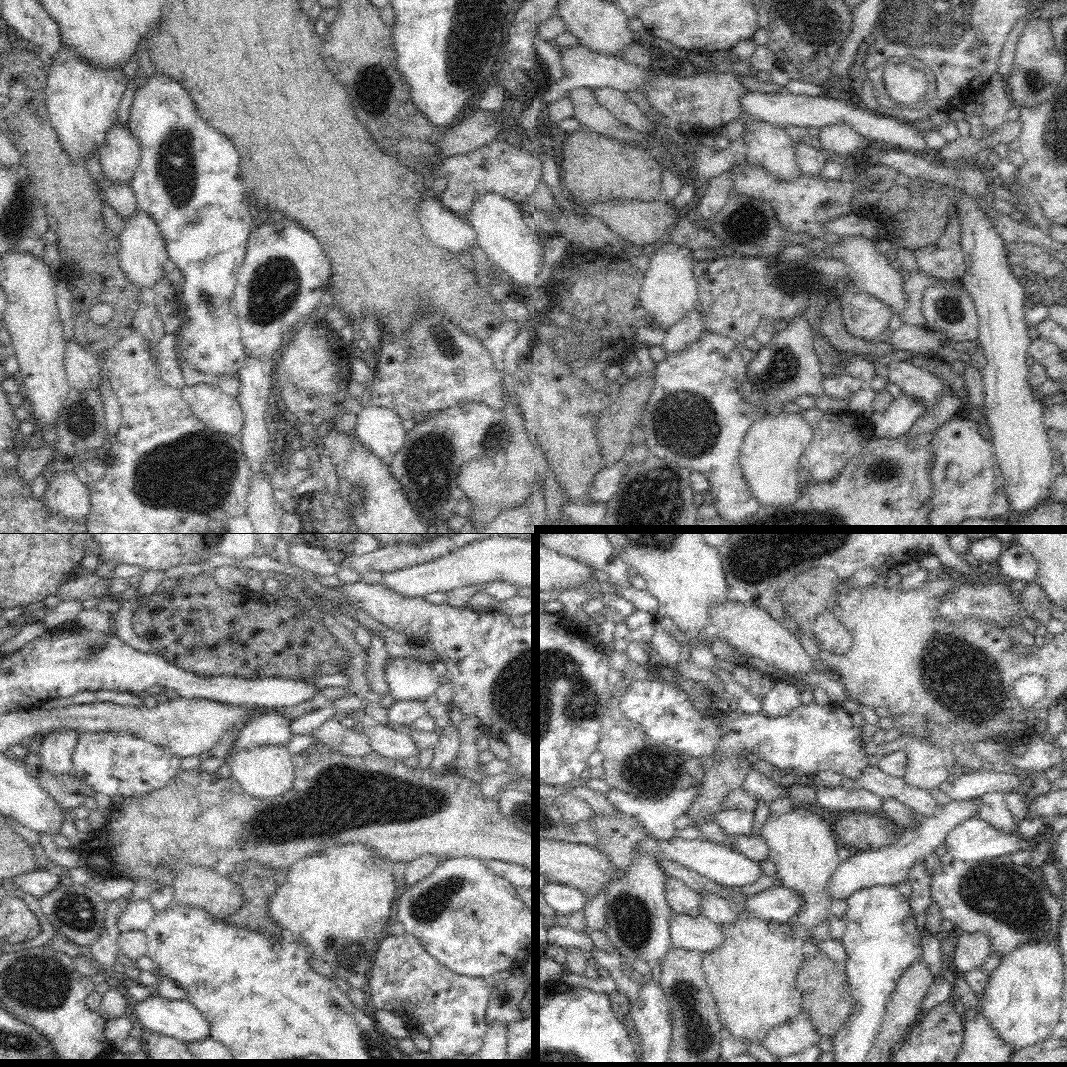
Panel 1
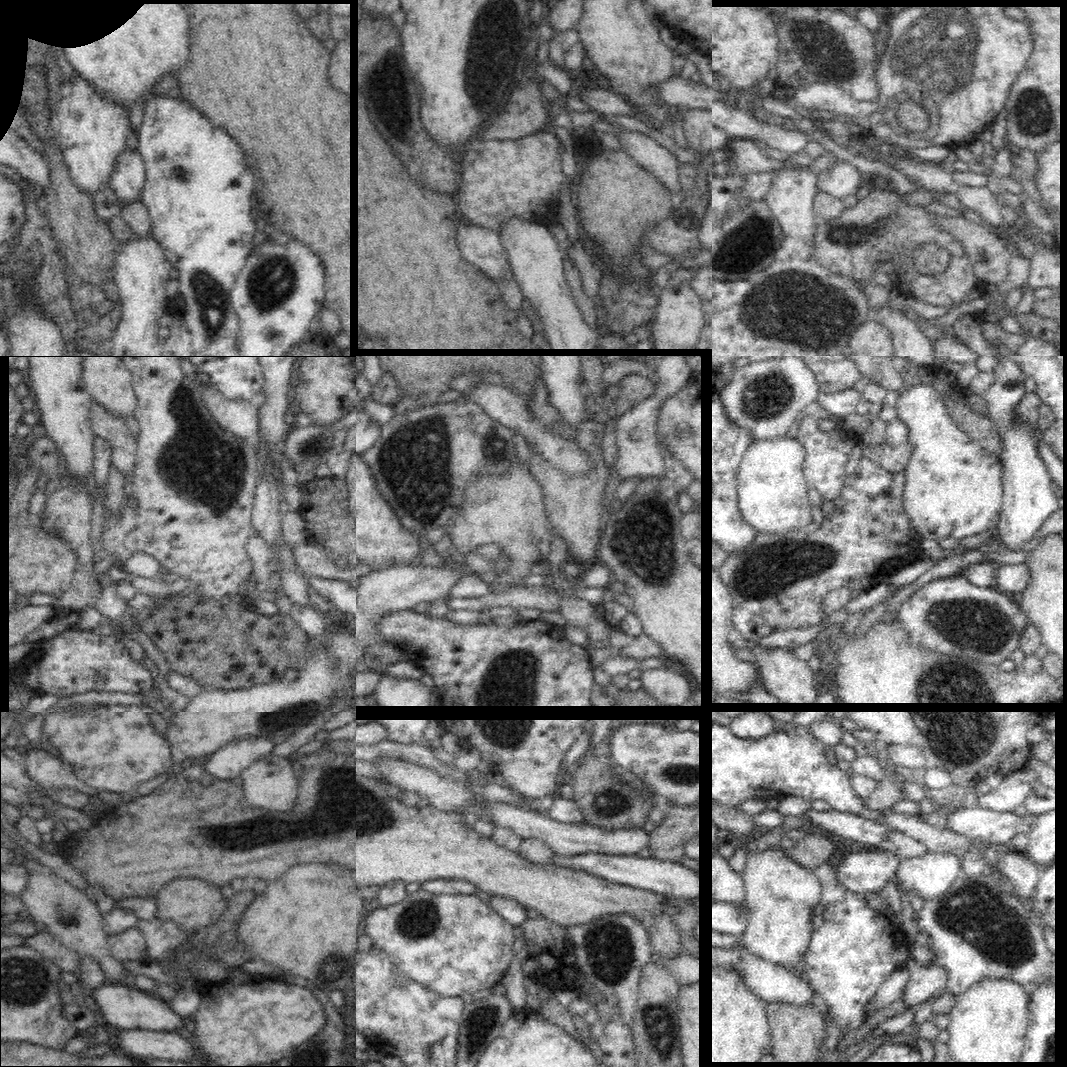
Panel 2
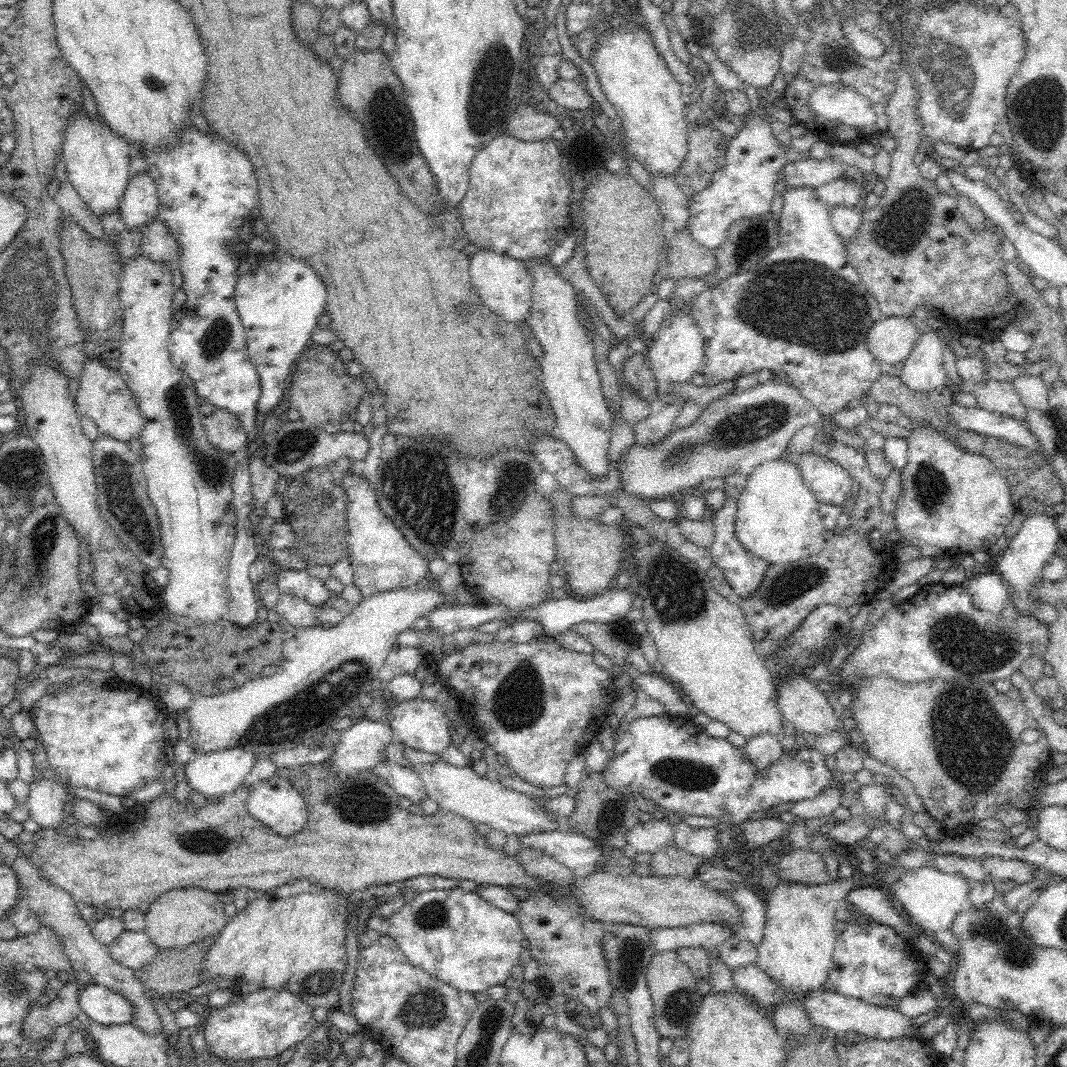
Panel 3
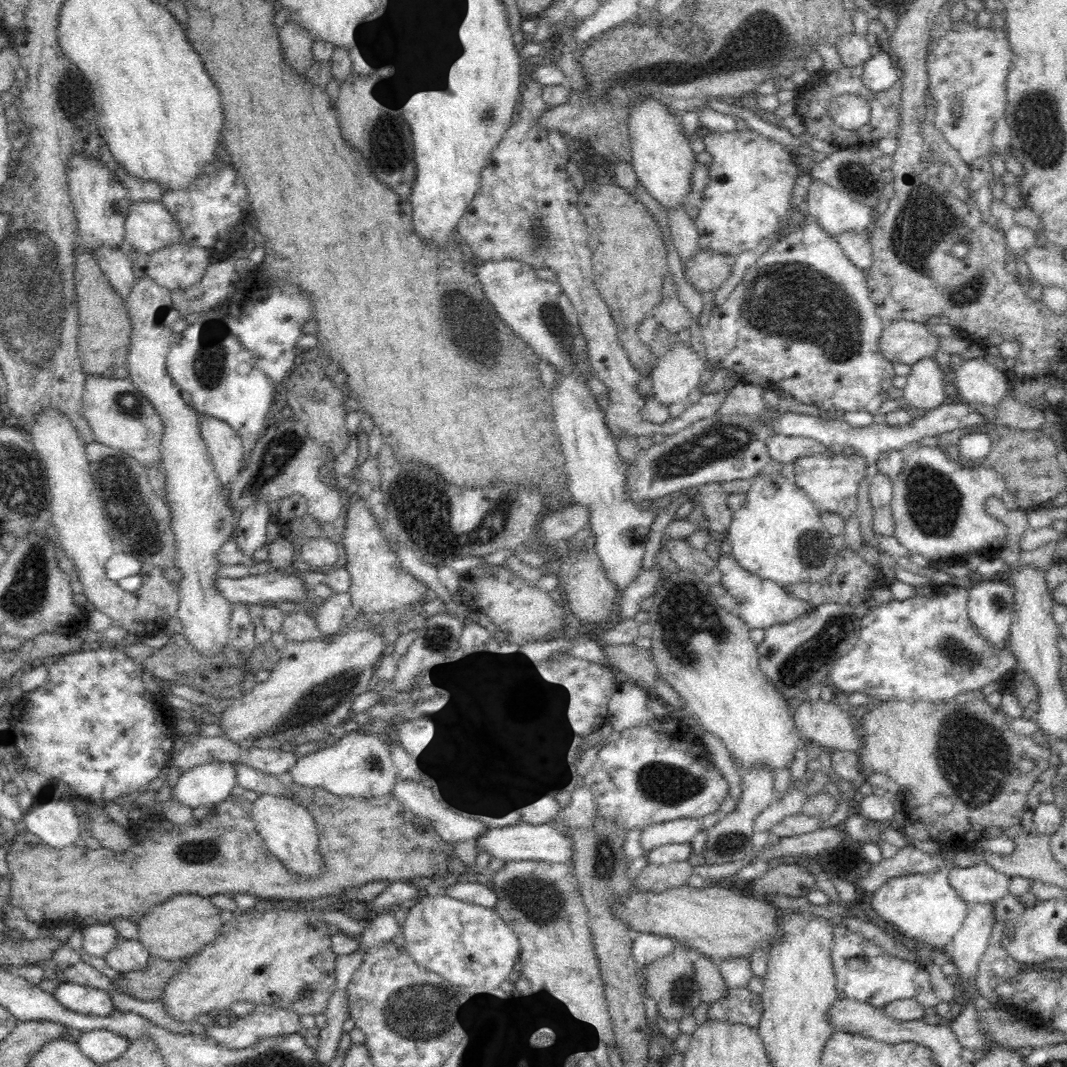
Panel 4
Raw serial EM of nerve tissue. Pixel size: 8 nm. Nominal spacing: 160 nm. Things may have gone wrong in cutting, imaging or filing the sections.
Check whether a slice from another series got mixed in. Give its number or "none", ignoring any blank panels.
none

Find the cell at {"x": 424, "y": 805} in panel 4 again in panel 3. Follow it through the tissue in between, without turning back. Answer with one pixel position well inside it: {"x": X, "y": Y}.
{"x": 406, "y": 783}

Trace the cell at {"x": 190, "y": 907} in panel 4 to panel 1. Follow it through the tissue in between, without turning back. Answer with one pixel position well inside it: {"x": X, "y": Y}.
{"x": 200, "y": 888}

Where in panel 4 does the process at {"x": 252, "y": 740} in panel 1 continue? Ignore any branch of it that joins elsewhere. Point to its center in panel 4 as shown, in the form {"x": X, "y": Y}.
{"x": 209, "y": 785}

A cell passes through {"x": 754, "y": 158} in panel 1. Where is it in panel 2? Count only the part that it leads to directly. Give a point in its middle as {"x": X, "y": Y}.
{"x": 795, "y": 312}

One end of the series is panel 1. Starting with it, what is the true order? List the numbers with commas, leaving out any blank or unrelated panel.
1, 2, 3, 4

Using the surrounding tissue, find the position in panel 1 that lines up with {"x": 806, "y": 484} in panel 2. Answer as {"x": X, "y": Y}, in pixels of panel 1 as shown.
{"x": 808, "y": 476}

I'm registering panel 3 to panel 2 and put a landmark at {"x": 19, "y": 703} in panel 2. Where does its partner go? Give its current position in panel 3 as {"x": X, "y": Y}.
{"x": 10, "y": 702}

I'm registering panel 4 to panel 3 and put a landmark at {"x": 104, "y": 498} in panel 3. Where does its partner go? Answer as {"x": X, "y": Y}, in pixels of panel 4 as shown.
{"x": 104, "y": 498}

